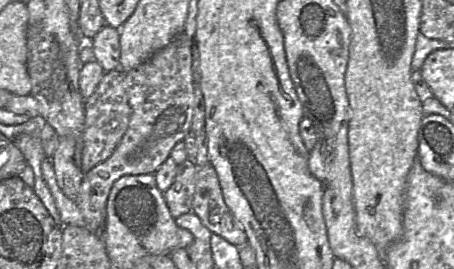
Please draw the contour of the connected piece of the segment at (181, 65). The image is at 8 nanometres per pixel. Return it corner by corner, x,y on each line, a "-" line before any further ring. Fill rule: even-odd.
182,32
147,61
125,73
131,107
128,128
112,155
84,174
75,199
86,227
91,231
103,231
108,195
118,178
129,174
154,174
170,156
175,144
191,133
195,90
192,44
193,40

